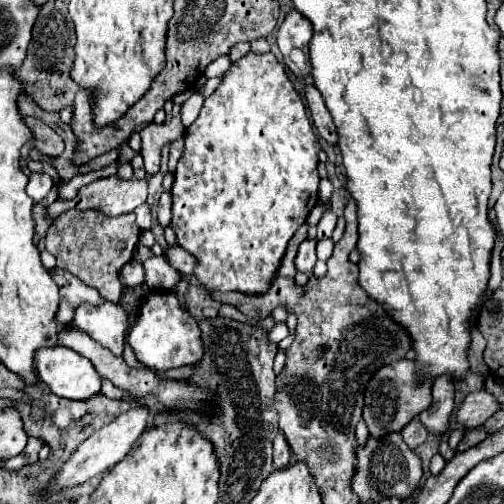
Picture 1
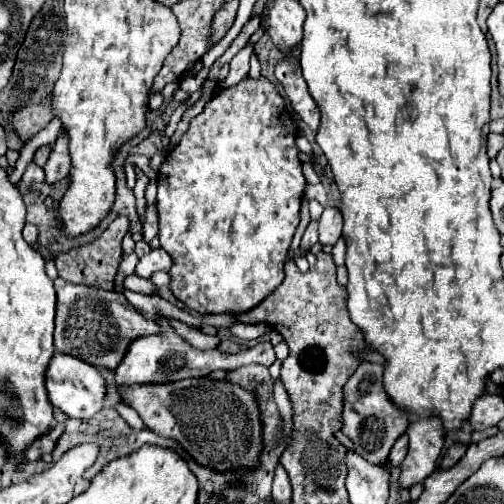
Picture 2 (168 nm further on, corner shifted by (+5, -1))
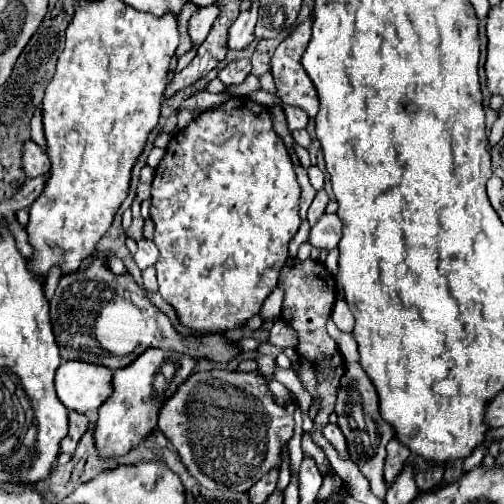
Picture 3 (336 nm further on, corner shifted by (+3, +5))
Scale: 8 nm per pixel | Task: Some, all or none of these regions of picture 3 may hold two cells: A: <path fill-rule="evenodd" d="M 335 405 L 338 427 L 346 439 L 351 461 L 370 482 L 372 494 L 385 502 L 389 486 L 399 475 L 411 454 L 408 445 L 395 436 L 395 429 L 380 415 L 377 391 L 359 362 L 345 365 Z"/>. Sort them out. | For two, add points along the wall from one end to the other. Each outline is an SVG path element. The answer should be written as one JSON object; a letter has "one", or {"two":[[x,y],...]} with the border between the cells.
{"A":{"two":[[395,436],[386,446],[383,466],[383,478],[388,486]]}}

